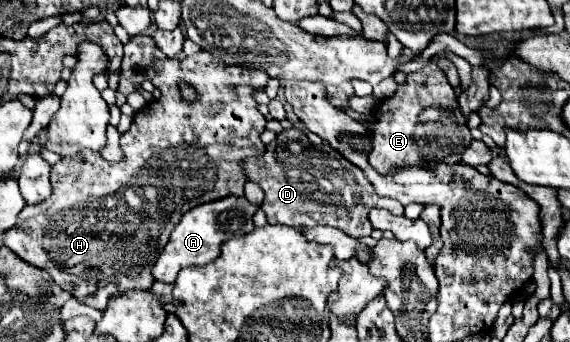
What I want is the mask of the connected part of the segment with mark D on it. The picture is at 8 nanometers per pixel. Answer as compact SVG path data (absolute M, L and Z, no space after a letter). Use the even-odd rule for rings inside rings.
M293 128L293 152L287 148L281 148L277 142L269 144L265 148L263 154L259 156L251 156L243 160L243 174L249 182L255 182L263 188L265 192L265 200L261 204L267 222L269 224L285 224L285 226L295 226L295 228L305 228L305 226L335 226L339 230L343 230L345 234L353 236L353 238L361 238L361 236L369 236L373 226L367 218L371 208L387 208L393 214L401 214L403 206L397 200L391 198L381 198L373 188L371 182L367 180L367 176L363 174L363 170L351 162L347 162L347 158L339 156L331 146L327 146L325 142L315 144L309 140L309 136L301 130Z

